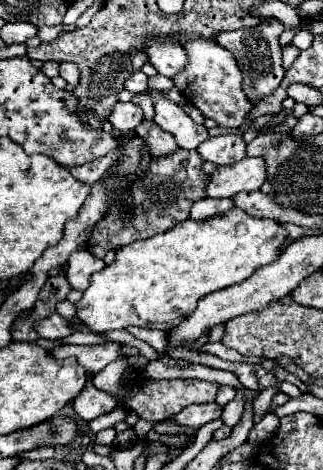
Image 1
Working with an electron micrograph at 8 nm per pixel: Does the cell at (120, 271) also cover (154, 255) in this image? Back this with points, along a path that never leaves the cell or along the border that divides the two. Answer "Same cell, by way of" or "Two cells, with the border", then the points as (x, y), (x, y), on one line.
Same cell, by way of (137, 262)

